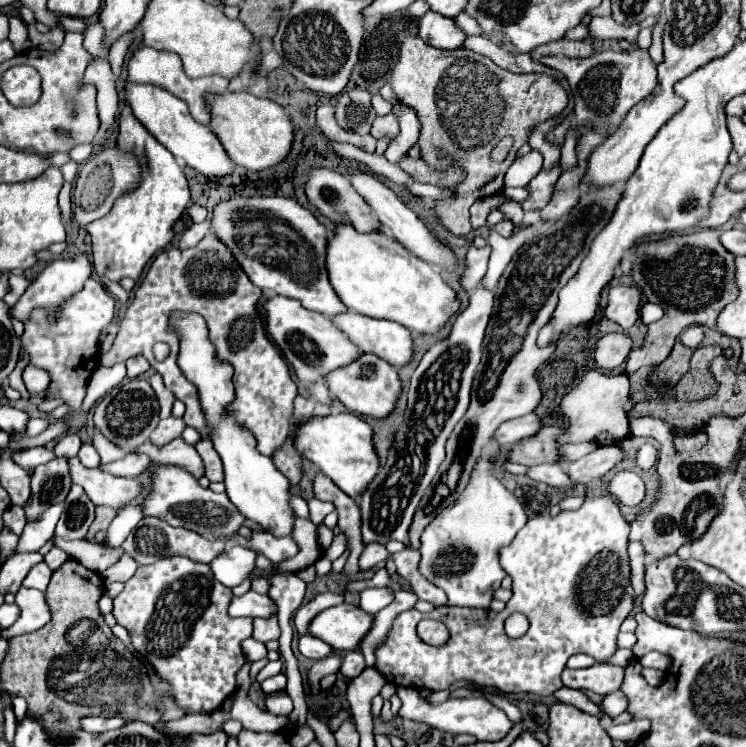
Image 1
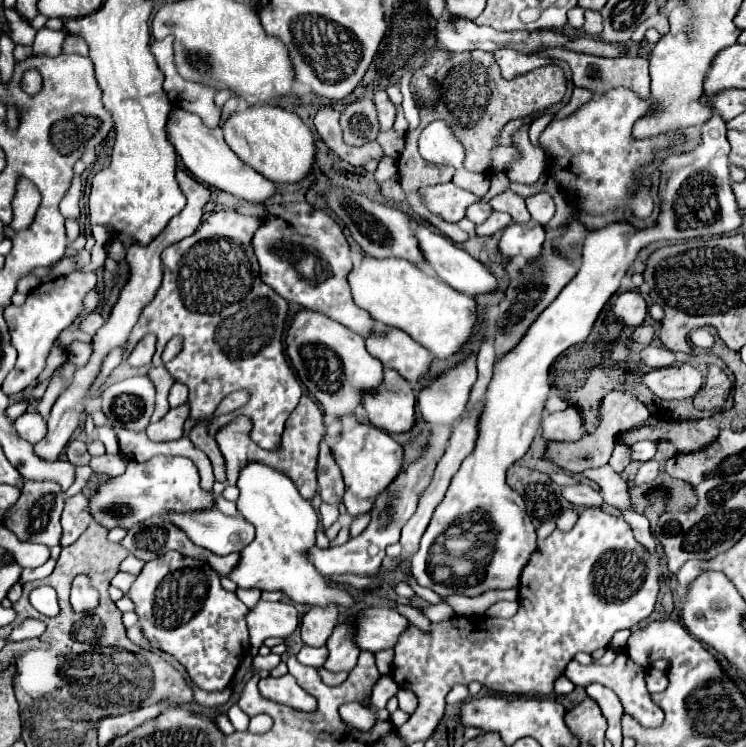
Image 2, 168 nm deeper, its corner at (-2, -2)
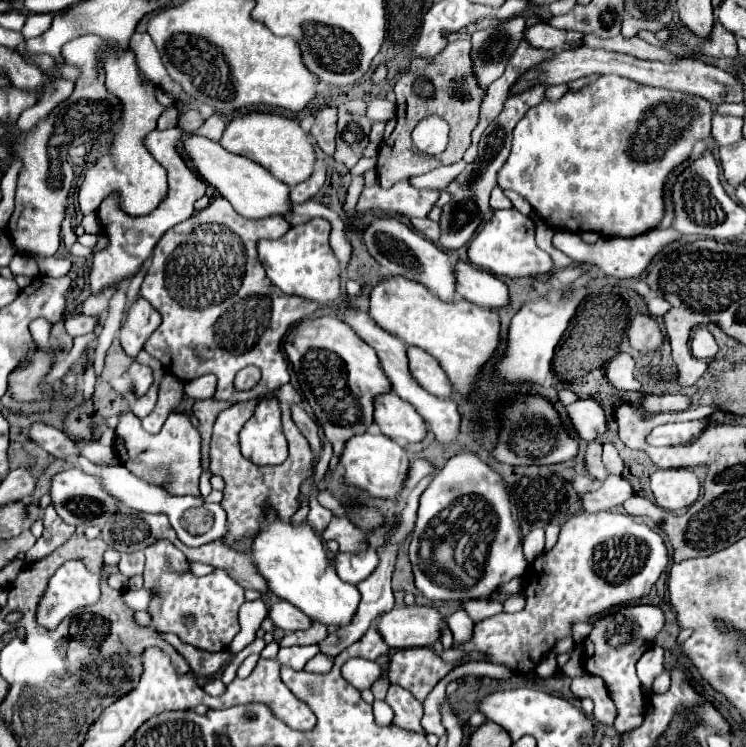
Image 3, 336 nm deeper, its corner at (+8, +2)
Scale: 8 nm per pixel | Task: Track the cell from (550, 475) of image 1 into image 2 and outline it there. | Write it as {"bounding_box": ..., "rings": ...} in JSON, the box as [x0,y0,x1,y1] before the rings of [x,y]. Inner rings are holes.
{"bounding_box":[562,484,604,506],"rings":[[[578,484],[578,486],[566,486],[562,488],[562,494],[568,502],[576,504],[576,506],[602,506],[604,500],[600,496],[598,490],[586,486],[586,484]]]}

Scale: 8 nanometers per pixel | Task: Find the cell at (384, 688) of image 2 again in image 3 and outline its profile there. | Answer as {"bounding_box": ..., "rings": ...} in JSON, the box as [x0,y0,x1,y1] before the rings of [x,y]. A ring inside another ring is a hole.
{"bounding_box":[346,658,384,690],"rings":[[[352,658],[346,662],[346,680],[358,690],[372,688],[372,684],[378,682],[382,674],[384,670],[376,662],[370,662],[364,658]]]}

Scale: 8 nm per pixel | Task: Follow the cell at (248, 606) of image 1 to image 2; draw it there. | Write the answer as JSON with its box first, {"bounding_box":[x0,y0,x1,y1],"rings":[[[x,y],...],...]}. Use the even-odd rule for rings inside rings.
{"bounding_box":[246,600,300,656],"rings":[[[260,600],[258,606],[250,610],[246,622],[250,628],[250,654],[256,656],[258,648],[264,644],[268,636],[288,638],[298,628],[300,618],[292,602]]]}

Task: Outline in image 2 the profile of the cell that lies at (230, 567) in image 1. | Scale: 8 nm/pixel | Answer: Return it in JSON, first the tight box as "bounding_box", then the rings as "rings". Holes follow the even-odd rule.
{"bounding_box":[228,462,356,608],"rings":[[[250,462],[242,468],[238,478],[240,498],[236,502],[238,512],[255,527],[255,538],[242,550],[242,560],[236,572],[228,574],[240,588],[260,588],[270,592],[282,592],[292,602],[308,606],[344,606],[352,608],[356,600],[344,588],[330,586],[326,578],[314,568],[308,558],[308,550],[316,546],[318,514],[310,502],[306,502],[292,480],[278,470],[260,462]]]}

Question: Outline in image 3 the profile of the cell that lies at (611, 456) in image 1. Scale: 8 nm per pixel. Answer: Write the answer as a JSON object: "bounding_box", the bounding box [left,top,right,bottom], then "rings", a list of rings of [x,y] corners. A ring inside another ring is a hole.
{"bounding_box":[646,420,706,446],"rings":[[[698,420],[698,422],[688,422],[688,424],[666,424],[666,426],[658,426],[654,428],[654,432],[646,438],[646,442],[650,446],[672,446],[678,442],[686,442],[690,438],[694,438],[702,428],[704,428],[706,420]]]}

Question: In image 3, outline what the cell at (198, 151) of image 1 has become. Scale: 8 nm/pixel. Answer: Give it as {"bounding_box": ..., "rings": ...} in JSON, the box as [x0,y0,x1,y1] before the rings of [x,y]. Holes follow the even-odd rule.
{"bounding_box":[182,134,290,218],"rings":[[[188,134],[182,140],[182,148],[186,156],[192,160],[192,166],[202,176],[202,180],[214,186],[226,200],[230,200],[230,204],[238,210],[238,214],[246,218],[264,218],[272,214],[286,214],[290,210],[288,200],[290,188],[284,182],[276,180],[266,168],[262,168],[254,160],[232,154],[224,150],[218,142],[200,134]]]}

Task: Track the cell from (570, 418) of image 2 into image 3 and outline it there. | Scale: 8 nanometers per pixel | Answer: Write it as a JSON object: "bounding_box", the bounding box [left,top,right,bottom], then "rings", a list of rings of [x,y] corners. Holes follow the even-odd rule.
{"bounding_box":[564,400,606,440],"rings":[[[576,400],[564,408],[570,418],[570,424],[580,440],[594,440],[606,430],[606,416],[604,410],[598,406],[596,400]]]}

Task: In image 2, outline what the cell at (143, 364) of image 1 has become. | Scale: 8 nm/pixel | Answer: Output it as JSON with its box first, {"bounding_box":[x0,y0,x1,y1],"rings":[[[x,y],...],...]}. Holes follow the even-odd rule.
{"bounding_box":[128,334,156,366],"rings":[[[146,334],[132,350],[132,354],[128,356],[128,364],[130,366],[148,366],[152,362],[156,350],[156,336],[154,334]]]}

